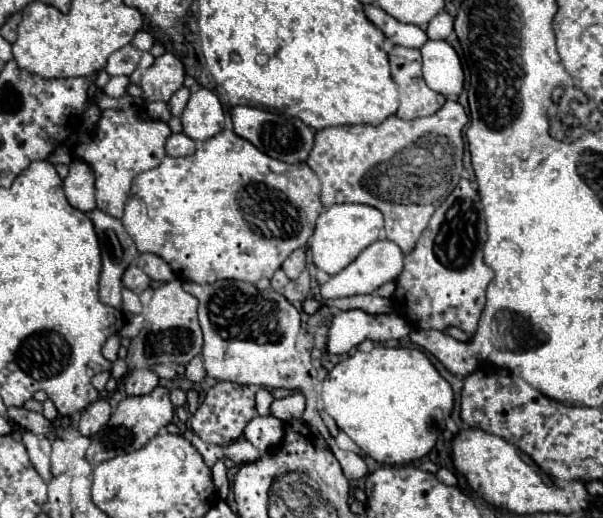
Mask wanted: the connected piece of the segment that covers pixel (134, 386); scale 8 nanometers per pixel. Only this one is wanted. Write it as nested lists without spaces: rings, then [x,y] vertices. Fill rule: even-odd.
[[[132,370],[128,374],[124,386],[130,396],[150,394],[158,386],[158,376],[152,370]]]

